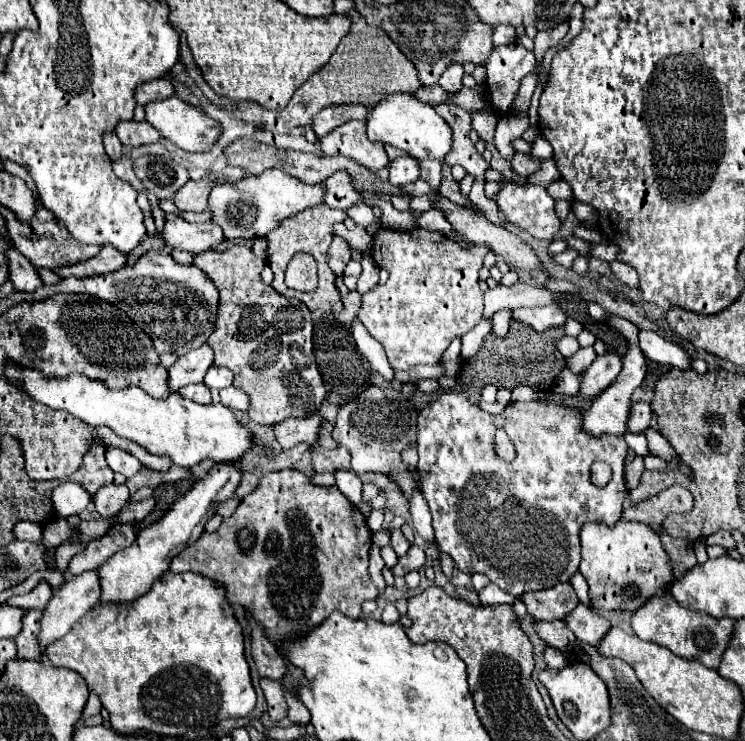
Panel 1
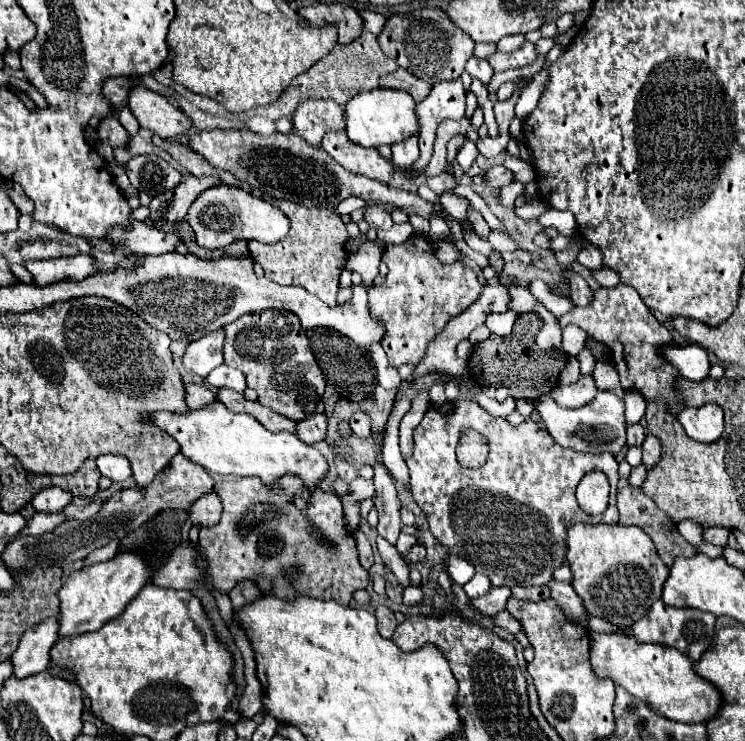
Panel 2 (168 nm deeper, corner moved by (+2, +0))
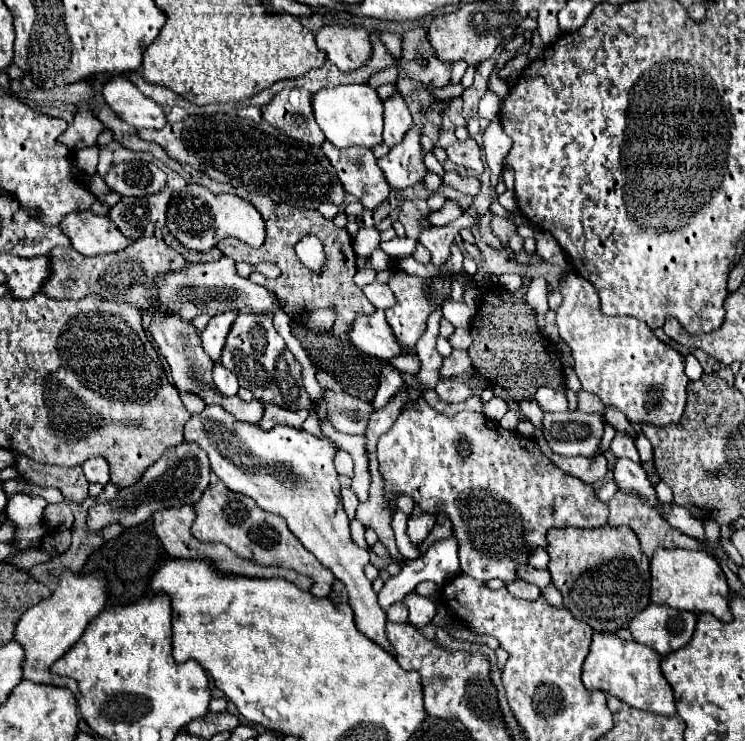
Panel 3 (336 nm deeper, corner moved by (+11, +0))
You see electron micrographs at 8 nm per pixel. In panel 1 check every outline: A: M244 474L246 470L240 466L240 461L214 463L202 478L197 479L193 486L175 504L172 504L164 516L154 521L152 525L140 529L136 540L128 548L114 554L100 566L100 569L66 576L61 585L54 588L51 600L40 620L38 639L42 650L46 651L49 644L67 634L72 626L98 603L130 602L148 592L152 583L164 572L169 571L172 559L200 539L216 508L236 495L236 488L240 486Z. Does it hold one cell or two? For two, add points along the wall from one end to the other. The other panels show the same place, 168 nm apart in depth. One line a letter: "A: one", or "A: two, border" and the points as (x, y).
A: two, border (98, 569), (102, 592), (99, 599), (100, 602)

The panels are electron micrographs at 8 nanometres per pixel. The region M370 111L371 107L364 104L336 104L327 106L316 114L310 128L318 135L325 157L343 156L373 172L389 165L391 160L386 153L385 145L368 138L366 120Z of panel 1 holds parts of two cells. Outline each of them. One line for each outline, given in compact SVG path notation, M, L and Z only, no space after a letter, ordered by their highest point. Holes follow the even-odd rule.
M336 104L323 108L316 114L310 126L313 133L322 139L344 122L367 120L371 107L364 104Z
M366 120L344 122L320 139L320 148L325 157L343 156L373 172L391 161L385 145L368 138Z

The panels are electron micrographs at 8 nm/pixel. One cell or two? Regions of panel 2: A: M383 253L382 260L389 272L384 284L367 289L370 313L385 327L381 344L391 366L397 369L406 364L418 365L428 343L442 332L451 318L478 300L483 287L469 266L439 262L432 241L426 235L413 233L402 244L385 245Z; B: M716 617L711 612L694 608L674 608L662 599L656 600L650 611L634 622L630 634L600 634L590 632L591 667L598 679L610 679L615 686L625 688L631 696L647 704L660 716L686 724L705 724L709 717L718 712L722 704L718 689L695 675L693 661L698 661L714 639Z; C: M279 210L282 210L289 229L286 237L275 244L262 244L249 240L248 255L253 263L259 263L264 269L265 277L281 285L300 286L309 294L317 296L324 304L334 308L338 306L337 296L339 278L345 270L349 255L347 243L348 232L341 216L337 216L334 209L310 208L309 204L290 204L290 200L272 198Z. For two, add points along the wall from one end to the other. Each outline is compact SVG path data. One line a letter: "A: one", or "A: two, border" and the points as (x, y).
A: one
B: two, border (630, 634), (639, 641), (674, 647), (685, 653), (692, 661)
C: one

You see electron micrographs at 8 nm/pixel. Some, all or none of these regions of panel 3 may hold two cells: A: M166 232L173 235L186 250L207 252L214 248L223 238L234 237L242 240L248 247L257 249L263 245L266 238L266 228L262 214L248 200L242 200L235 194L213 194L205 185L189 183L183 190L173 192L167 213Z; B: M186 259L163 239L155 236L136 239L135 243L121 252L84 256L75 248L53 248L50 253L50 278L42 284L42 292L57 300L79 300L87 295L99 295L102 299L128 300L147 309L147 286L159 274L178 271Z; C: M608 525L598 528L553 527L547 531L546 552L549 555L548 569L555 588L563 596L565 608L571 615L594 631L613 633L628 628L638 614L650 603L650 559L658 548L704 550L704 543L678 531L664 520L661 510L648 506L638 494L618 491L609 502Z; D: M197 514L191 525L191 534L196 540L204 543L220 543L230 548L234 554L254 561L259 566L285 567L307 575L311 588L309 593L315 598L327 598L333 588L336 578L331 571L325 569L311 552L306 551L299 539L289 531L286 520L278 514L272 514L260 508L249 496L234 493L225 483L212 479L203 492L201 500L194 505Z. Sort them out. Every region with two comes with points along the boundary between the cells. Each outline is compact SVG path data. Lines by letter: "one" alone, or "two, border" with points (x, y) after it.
A: one
B: one
C: two, border (608, 525), (625, 524), (630, 527), (636, 535), (640, 549), (650, 558)
D: one

